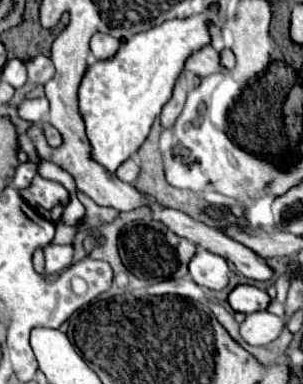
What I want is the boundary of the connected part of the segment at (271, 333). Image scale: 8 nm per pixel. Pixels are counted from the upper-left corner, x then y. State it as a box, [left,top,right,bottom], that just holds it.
[240,312,284,346]

